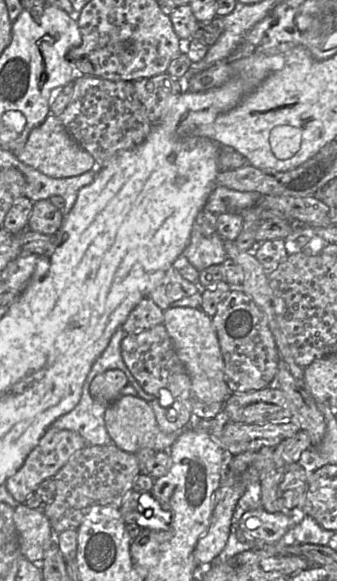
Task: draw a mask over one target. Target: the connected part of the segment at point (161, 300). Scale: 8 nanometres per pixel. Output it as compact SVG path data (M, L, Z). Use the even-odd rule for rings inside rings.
M173 266L152 274L145 289L145 297L152 299L163 311L177 300L198 295L200 288L186 280Z

